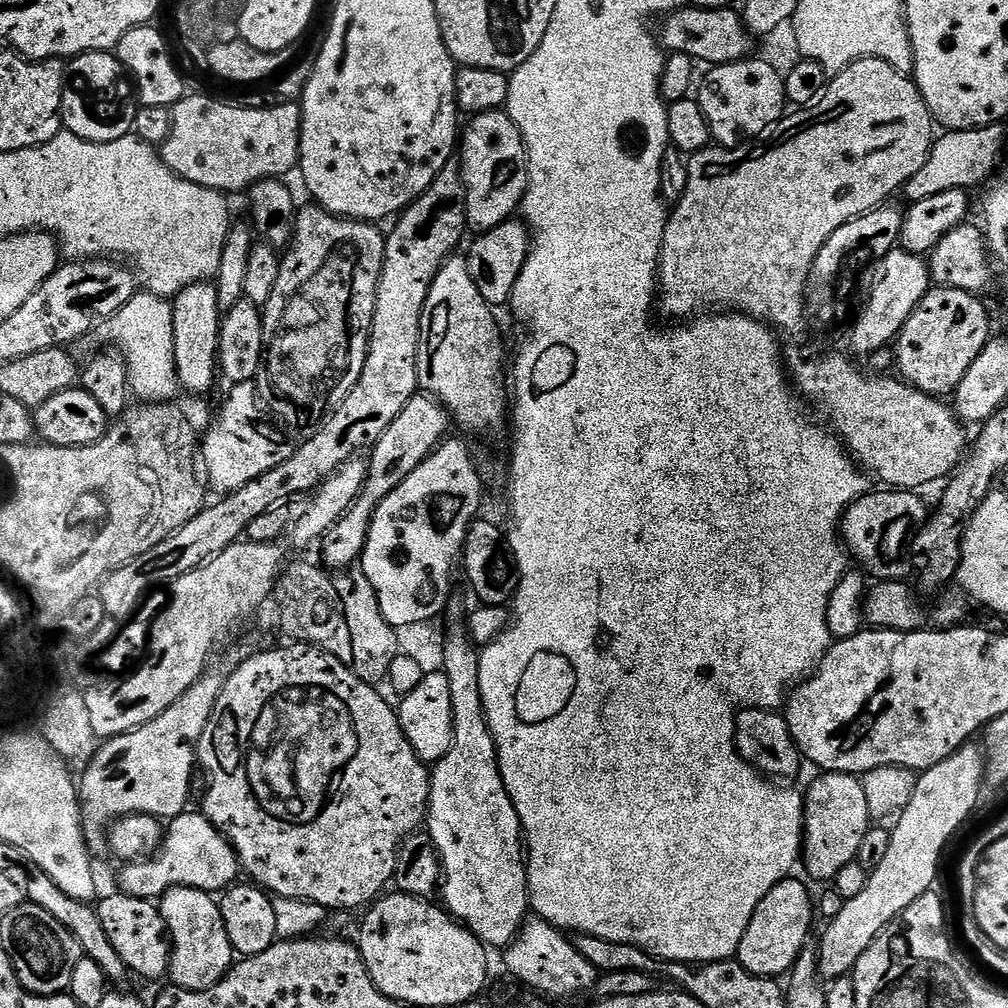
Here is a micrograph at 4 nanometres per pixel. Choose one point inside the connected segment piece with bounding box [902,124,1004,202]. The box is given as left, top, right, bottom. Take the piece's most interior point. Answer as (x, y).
(960, 159)

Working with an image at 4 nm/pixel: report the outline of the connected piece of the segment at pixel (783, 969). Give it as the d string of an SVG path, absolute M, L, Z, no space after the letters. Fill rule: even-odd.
M789 878L778 882L762 902L758 902L758 910L754 910L754 918L750 918L750 926L746 926L746 934L742 934L738 962L750 974L780 978L792 971L798 954L809 943L808 935L812 932L812 912L814 916L814 896L797 878Z

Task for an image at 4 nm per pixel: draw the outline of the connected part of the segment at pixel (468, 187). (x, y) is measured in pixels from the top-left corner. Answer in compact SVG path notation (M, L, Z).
M501 110L498 112L487 112L486 114L478 114L477 116L471 117L467 121L468 125L463 125L462 135L458 140L458 163L460 165L460 177L464 179L464 189L466 190L466 198L464 199L464 209L466 210L466 214L468 215L468 228L477 232L488 232L494 226L498 226L499 224L505 224L507 220L513 219L514 213L512 212L521 207L524 191L526 190L526 186L528 185L528 165L526 163L526 157L524 154L524 139L522 138L522 134L518 130L518 126L509 118L507 111Z

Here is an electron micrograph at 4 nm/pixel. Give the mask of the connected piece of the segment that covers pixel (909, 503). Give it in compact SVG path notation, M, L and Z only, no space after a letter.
M880 490L869 491L867 496L849 504L840 522L839 535L842 543L850 553L851 559L856 560L869 573L876 575L877 581L903 581L904 551L910 548L914 537L924 523L928 521L930 508L919 500L917 493L912 490Z

